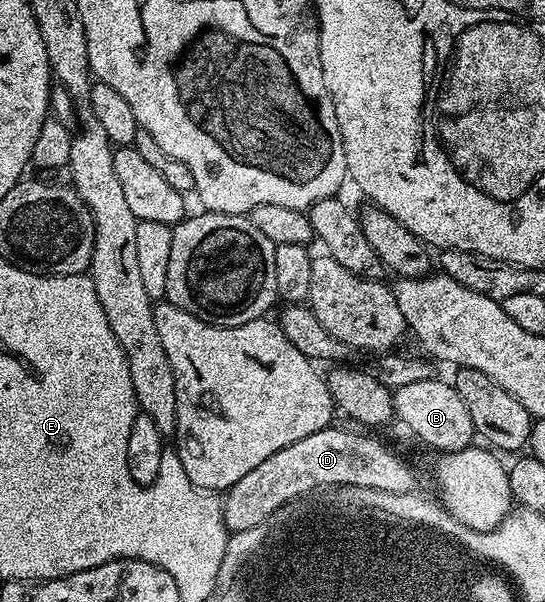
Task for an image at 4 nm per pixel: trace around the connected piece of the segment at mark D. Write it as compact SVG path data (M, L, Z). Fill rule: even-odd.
M331 425L316 433L308 433L308 437L300 437L300 441L272 453L268 461L260 461L256 469L244 473L244 477L240 477L240 481L236 481L236 485L224 495L227 532L239 533L243 527L257 523L273 511L282 500L290 499L295 492L306 491L314 484L349 480L393 488L400 497L413 491L416 487L413 469L392 448L373 439L370 436L373 434L358 431L345 431L342 427Z

